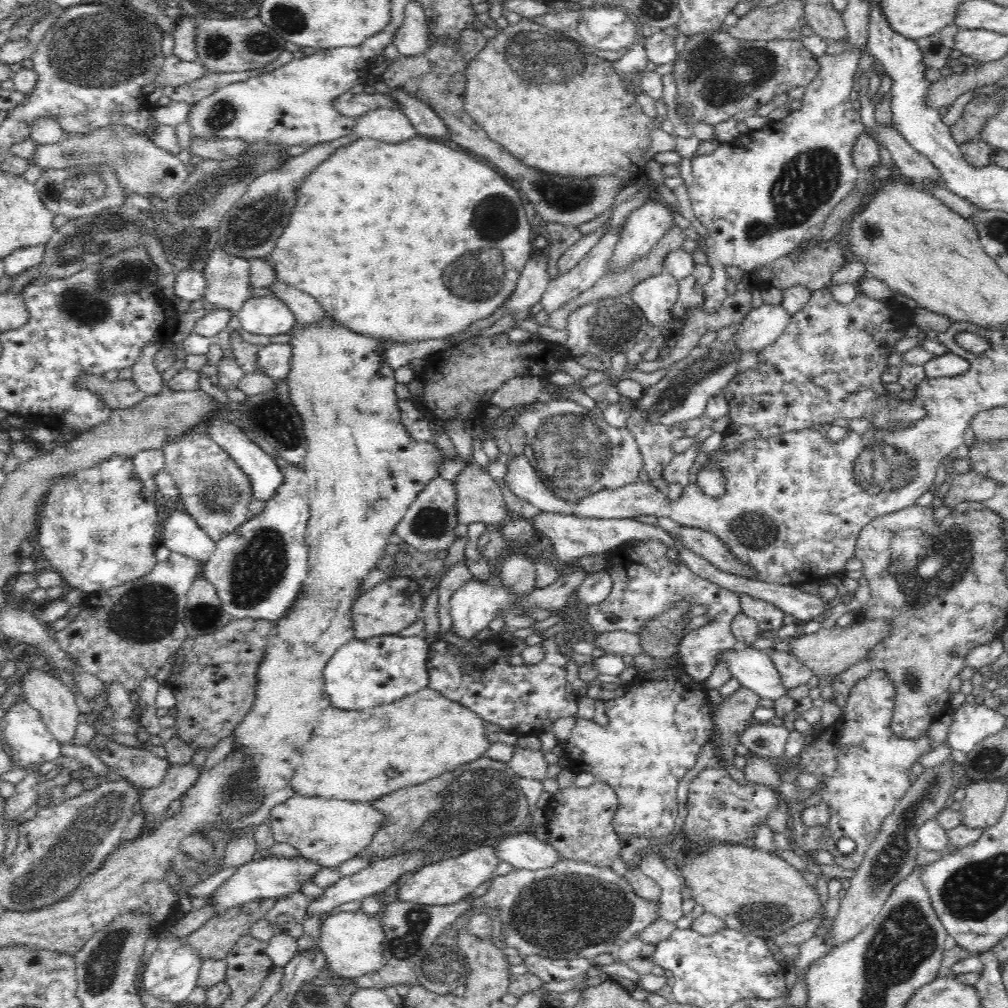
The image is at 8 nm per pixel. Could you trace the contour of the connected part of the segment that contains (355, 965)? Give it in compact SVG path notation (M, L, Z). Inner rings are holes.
M361 909L352 912L334 912L325 916L324 922L321 925L318 937L318 946L321 952L326 956L327 969L331 975L344 979L356 979L364 974L372 974L372 972L380 972L382 966L386 964L386 959L382 952L384 950L384 929L379 916L365 914Z

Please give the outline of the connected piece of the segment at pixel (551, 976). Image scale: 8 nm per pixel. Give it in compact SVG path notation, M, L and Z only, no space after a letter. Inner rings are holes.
M530 955L524 958L524 966L542 983L550 983L578 978L586 964L580 958L554 959Z

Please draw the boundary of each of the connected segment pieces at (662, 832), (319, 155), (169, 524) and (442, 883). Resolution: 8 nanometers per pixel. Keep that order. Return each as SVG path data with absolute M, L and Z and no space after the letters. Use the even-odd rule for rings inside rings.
M676 602L676 604L672 604L672 608L668 610L668 612L664 612L664 614L660 614L660 616L656 616L656 618L652 618L650 622L648 622L648 626L640 632L640 645L644 648L644 654L650 655L656 658L668 658L673 654L678 653L679 661L672 665L668 665L662 669L657 669L655 671L649 672L640 672L636 675L636 677L632 680L632 684L630 684L630 688L628 691L623 691L621 697L617 697L613 700L607 700L605 703L605 714L608 716L608 723L599 728L593 719L587 718L579 718L577 723L575 724L572 732L569 734L567 740L563 742L563 753L567 758L567 762L569 763L569 770L573 773L580 774L580 772L590 772L590 774L594 775L596 781L605 782L615 790L618 801L618 808L616 814L614 815L613 821L611 825L614 827L615 833L622 839L628 838L628 836L641 836L646 838L660 838L660 836L668 836L668 834L675 833L674 824L676 824L676 818L678 818L678 798L676 797L676 790L678 790L678 782L682 780L682 777L688 770L694 767L696 764L696 760L698 760L698 755L700 754L700 750L702 750L702 746L708 743L712 734L712 711L710 711L710 703L709 696L707 694L707 689L702 685L700 681L696 681L694 678L690 677L686 671L684 671L684 663L682 662L681 656L679 655L678 645L680 643L679 636L682 632L682 629L685 626L685 623L690 619L684 618L684 614L688 612L690 608L690 602Z
M346 136L330 142L323 142L312 146L301 155L289 157L278 169L265 172L258 176L254 182L247 186L245 193L238 199L235 206L228 210L217 231L220 234L217 248L225 250L230 256L238 258L259 258L268 256L274 248L276 241L282 234L282 228L286 228L288 218L292 214L292 208L296 206L298 188L315 168L326 160L336 150L360 139L359 136Z
M174 507L164 524L162 541L170 553L180 553L188 556L202 566L212 557L215 550L215 542L212 540L191 516L184 510Z
M480 846L474 850L454 858L448 858L440 862L423 865L421 870L404 880L398 888L392 892L394 900L408 902L409 904L428 906L448 906L462 901L478 886L492 879L501 860L496 853L496 846Z

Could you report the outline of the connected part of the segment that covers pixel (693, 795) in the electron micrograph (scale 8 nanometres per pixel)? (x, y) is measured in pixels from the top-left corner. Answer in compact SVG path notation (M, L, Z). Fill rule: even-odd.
M707 766L701 770L689 784L687 796L688 814L682 826L685 836L694 842L709 842L751 845L756 836L756 830L760 824L766 822L766 816L778 806L780 802L779 792L764 784L757 784L753 781L749 785L742 785L736 782L724 767L710 768Z

